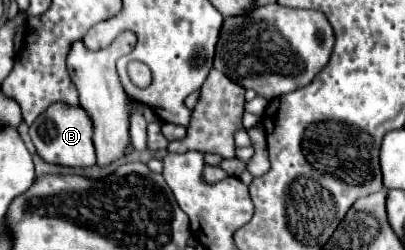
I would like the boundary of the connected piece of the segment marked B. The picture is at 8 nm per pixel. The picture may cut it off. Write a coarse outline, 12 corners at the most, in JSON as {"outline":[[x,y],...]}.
{"outline":[[53,103],[29,131],[47,163],[91,167],[93,123]]}

